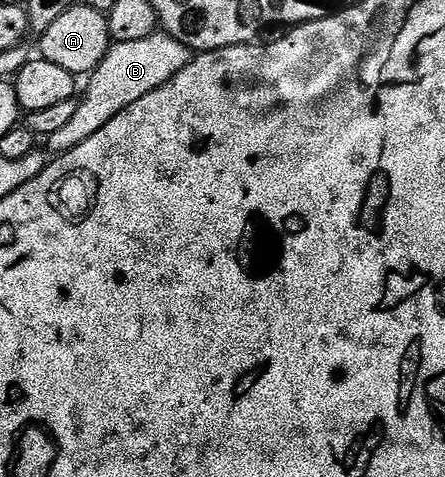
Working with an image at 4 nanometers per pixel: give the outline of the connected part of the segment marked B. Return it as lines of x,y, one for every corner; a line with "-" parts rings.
165,33
149,35
144,37
144,41
114,43
104,61
100,61
97,69
90,72
90,84
83,95
81,92
72,121
68,121
64,129
48,137
48,143
54,150
53,154
63,155
65,151
76,149
76,145
84,145
84,141
88,141
92,133
100,133
100,129
104,129
104,125
108,125
108,121
112,121
116,113
128,109
132,101
148,97
148,93
160,89
160,85
164,85
173,75
180,73
180,69
184,69
184,65
188,65
191,58
192,52
189,47

